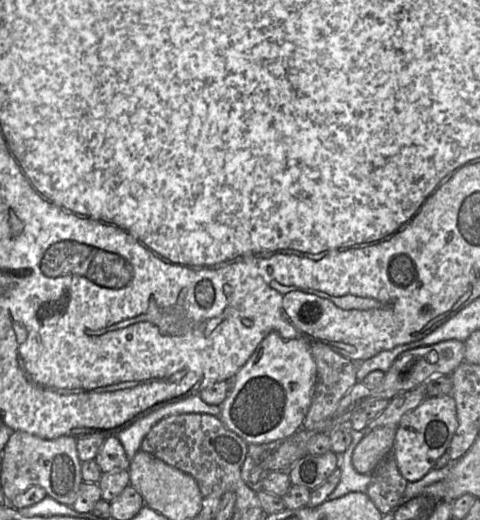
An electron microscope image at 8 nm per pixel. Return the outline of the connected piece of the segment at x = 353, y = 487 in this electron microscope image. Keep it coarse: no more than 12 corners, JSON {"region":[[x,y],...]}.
{"region":[[351,431],[352,441],[338,455],[341,479],[327,500],[348,493],[366,493],[370,474],[352,464],[357,444],[367,435]]}

